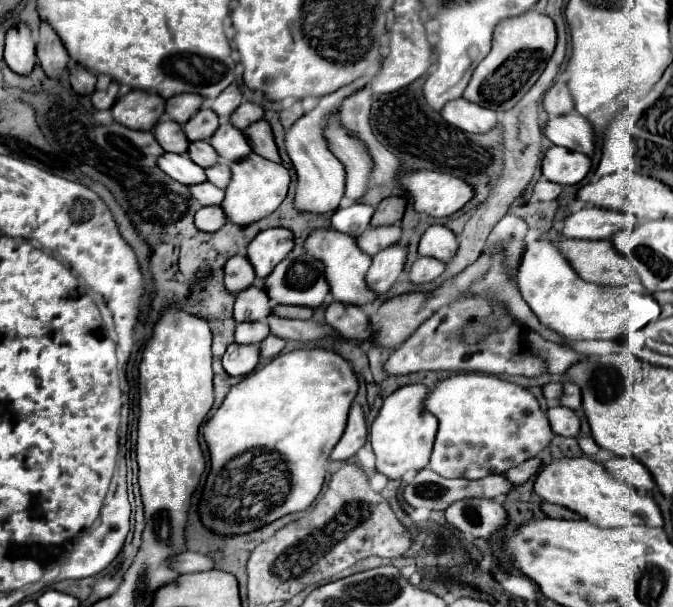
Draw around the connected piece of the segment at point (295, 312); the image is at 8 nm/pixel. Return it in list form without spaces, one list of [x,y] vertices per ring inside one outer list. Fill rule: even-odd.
[[[275,306],[273,312],[281,318],[299,318],[299,320],[309,320],[313,316],[313,308],[307,308],[307,306]]]

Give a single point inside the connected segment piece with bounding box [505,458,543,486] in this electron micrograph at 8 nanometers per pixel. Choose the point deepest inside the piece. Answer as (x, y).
(522, 473)

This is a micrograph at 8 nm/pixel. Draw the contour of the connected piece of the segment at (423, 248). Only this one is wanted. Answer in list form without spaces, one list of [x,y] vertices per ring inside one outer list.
[[[429,226],[419,242],[419,256],[431,256],[447,262],[457,248],[457,238],[447,226]]]

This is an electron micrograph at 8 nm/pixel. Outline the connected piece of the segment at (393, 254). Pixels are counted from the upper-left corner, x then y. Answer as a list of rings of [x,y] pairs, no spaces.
[[[405,242],[391,244],[389,248],[375,254],[373,264],[367,272],[367,286],[373,288],[379,296],[383,296],[393,286],[393,282],[399,278],[399,274],[403,272],[405,260],[407,260]]]

